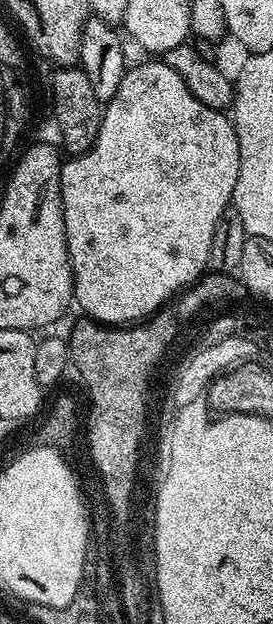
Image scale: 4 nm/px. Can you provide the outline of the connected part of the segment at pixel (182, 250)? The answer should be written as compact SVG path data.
M163 61L157 63L141 63L138 67L130 66L125 72L123 81L119 85L119 89L115 93L115 97L111 97L104 104L101 112L101 124L99 125L99 137L95 137L95 145L90 151L84 151L81 155L74 155L66 158L61 164L61 204L63 205L63 221L65 222L65 236L67 237L67 249L69 250L69 264L73 266L73 298L76 306L81 306L86 316L97 320L99 323L108 323L110 325L133 325L138 321L144 321L154 313L161 310L166 303L170 302L182 289L188 288L197 282L202 275L206 274L209 265L209 254L211 253L211 237L215 237L215 225L223 217L223 213L233 202L233 194L235 193L235 181L239 181L239 137L233 128L233 120L226 112L216 111L207 105L203 105L203 101L199 101L191 93L191 89L183 81L183 77L179 77L179 73L175 73L175 69L171 69Z

